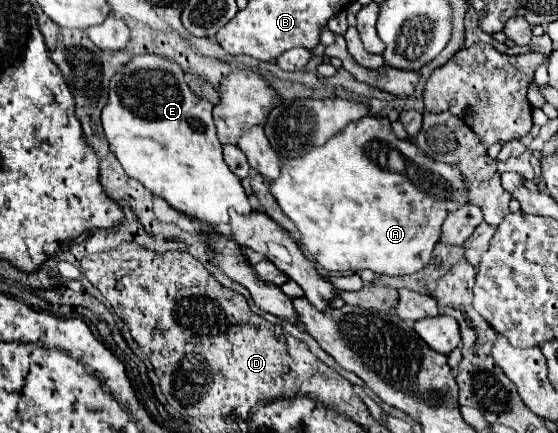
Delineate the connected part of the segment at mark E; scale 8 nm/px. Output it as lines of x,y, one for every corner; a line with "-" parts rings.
146,52
134,56
128,64
124,64
110,80
108,102
102,110
102,128
110,150
120,160
124,172
130,178
138,180
152,194
164,198
172,208
200,218
212,226
228,224
228,208
234,208
240,214
250,212
248,196
240,182
240,178
244,180
250,174
248,158
244,152
240,152
238,146
230,144
224,146
222,158
222,144
216,136
216,126
212,120
212,104
190,90
184,78
184,70
176,62

